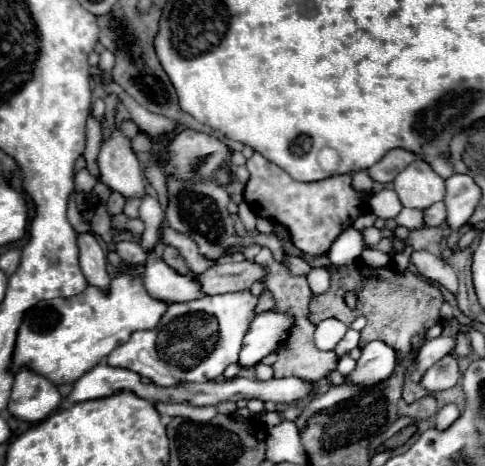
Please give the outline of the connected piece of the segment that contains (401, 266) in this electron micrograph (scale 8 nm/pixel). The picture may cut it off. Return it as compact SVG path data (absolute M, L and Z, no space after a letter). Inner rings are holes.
M406 247L406 251L404 251L404 253L396 253L396 255L392 257L396 273L400 273L400 275L402 275L402 273L408 269L408 265L410 265L410 253L412 253L412 247Z

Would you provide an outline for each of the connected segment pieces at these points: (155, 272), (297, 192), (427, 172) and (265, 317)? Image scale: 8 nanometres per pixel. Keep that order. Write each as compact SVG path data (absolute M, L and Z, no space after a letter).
M158 241L156 247L148 253L148 261L144 265L142 285L148 295L166 303L180 303L204 297L204 293L198 293L198 281L194 281L194 277L182 277L174 273L174 269L170 269L162 261L164 247L166 245Z
M256 151L246 161L246 169L250 171L250 179L244 189L244 201L256 215L284 225L290 233L292 243L306 255L328 253L334 239L344 229L348 229L366 209L362 193L352 189L350 175L334 175L322 181L300 183Z
M414 159L406 169L402 169L392 185L404 207L428 209L444 199L444 179L422 159Z
M266 311L256 315L242 339L238 365L254 367L256 363L260 363L268 353L280 347L280 343L288 337L290 327L292 327L292 317L282 315L278 311Z

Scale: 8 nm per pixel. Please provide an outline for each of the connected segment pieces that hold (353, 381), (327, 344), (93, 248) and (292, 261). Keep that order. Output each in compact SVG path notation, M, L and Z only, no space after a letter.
M370 341L356 361L356 369L344 377L344 385L370 387L390 377L396 367L396 351L382 341Z
M324 319L316 325L316 331L314 331L314 343L318 349L322 351L332 351L338 341L344 337L344 333L348 331L348 327L338 321L338 319Z
M92 233L78 235L80 245L80 267L84 277L88 279L88 285L98 287L100 291L108 291L110 275L106 271L106 255L100 249L96 237Z
M286 257L284 259L284 265L294 273L294 275L308 275L310 273L310 265L304 261L304 259L300 259L300 257Z

